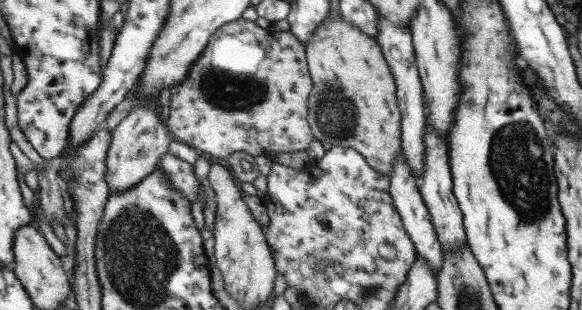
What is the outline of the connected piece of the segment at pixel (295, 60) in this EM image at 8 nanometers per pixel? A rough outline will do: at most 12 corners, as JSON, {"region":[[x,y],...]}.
{"region":[[219,28],[165,124],[216,158],[306,149],[304,46]]}

